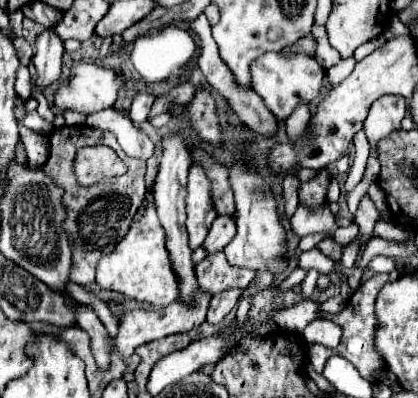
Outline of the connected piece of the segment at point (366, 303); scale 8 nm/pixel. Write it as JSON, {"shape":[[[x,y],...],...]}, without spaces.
{"shape":[[[376,273],[372,279],[368,279],[362,289],[358,293],[354,293],[348,301],[348,305],[336,313],[336,315],[328,315],[326,311],[318,311],[318,319],[330,319],[330,321],[338,321],[338,325],[344,329],[342,333],[342,341],[338,345],[338,355],[348,359],[364,379],[372,379],[372,375],[384,367],[384,359],[378,355],[378,351],[374,349],[374,329],[376,329],[376,317],[374,317],[374,299],[378,295],[378,291],[382,289],[384,283],[392,281],[392,273]]]}

